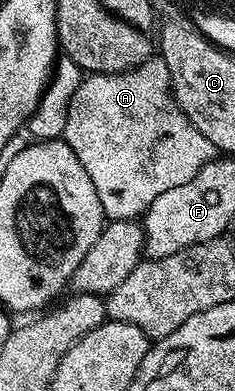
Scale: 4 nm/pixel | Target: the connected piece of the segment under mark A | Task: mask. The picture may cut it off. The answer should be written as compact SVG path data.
M153 56L142 65L127 70L124 74L100 74L100 192L98 200L102 200L105 219L114 222L139 219L144 211L150 208L150 204L154 204L154 200L158 200L158 196L162 196L162 192L168 191L169 188L178 188L178 184L186 184L190 180L194 180L194 176L198 176L201 168L217 157L217 154L216 146L210 144L210 140L206 140L206 136L202 136L202 132L198 132L198 128L194 128L194 124L190 124L190 120L176 105L176 99L172 96L170 68L166 68L163 58Z

